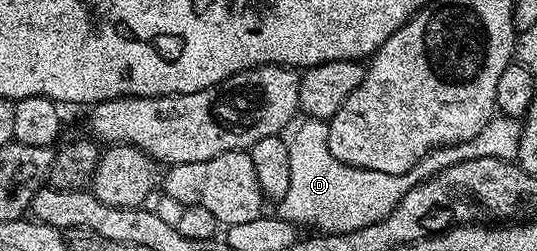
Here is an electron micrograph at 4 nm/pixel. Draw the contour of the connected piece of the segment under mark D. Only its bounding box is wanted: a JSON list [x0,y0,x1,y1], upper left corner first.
[278,114,521,234]

